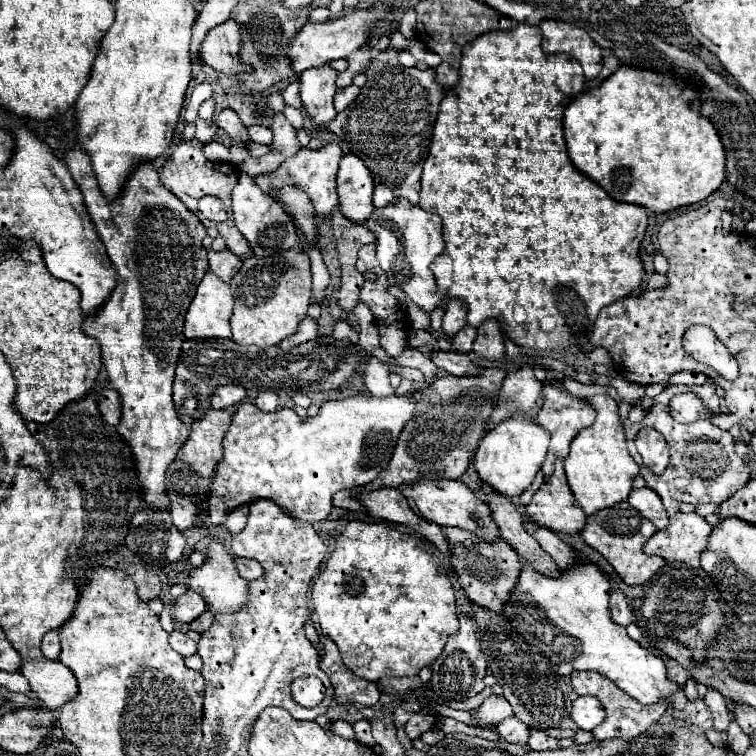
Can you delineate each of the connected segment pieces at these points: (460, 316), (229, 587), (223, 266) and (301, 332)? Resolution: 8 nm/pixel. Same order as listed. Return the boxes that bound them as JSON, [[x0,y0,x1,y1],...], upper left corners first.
[[442,298,466,336],[188,538,248,612],[208,250,242,282],[278,316,318,350]]

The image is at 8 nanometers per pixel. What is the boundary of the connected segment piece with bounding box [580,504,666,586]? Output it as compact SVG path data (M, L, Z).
M622 504L622 506L604 508L604 510L588 516L586 528L580 534L582 534L582 538L584 538L584 542L588 546L592 546L594 550L598 550L612 564L612 568L618 572L618 576L626 584L634 586L634 584L648 582L656 574L656 570L666 564L666 560L662 560L662 556L648 556L642 550L644 544L646 544L646 540L654 532L656 532L656 528L654 528L654 524L650 520L646 520L630 504Z

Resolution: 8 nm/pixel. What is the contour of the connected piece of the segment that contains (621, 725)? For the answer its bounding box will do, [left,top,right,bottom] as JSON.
[570,670,668,740]

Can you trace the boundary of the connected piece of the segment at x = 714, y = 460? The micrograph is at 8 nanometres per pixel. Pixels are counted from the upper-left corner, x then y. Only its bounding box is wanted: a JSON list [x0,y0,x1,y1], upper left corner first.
[624,382,752,516]

